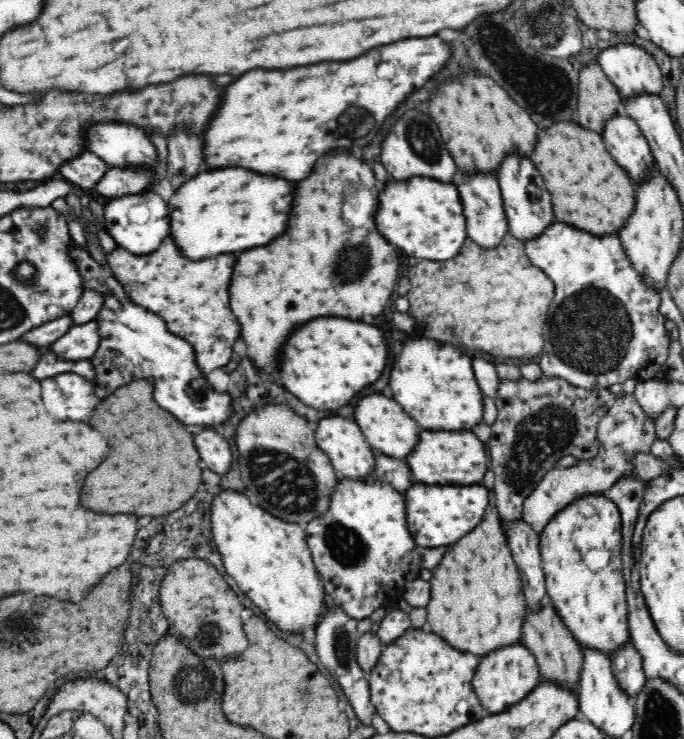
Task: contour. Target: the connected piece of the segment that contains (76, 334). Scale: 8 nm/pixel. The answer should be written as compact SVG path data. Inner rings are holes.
M92 319L84 324L72 326L51 345L51 350L64 359L77 361L92 358L99 344L100 325L96 323L96 319Z

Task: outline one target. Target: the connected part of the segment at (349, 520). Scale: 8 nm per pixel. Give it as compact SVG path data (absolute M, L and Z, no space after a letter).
M375 476L360 480L340 478L328 512L307 524L305 533L329 600L354 620L369 618L375 610L384 607L394 607L404 598L406 584L421 579L422 551L417 552L416 541L408 530L406 500L401 492Z

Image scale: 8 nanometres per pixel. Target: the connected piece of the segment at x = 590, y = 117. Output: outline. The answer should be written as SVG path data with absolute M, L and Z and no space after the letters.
M598 62L580 72L576 123L602 134L608 120L622 112L623 101Z

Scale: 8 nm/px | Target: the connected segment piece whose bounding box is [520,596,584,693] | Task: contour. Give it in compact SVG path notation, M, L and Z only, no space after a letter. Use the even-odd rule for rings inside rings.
M549 597L544 598L544 606L530 614L526 614L526 624L522 628L521 644L532 651L538 663L543 682L568 688L569 692L578 692L580 672L584 660L583 650L574 640L571 632L556 614Z

